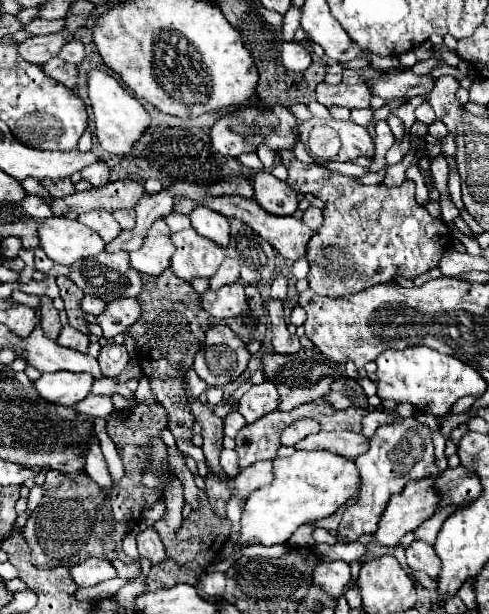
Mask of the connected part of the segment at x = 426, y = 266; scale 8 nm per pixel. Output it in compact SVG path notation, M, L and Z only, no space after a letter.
M292 158L286 182L298 192L312 192L326 202L324 224L310 240L306 254L310 262L308 282L316 294L328 294L332 298L350 296L378 282L392 282L396 274L412 280L436 268L450 244L448 226L442 218L432 218L416 202L416 188L408 178L400 186L366 186L360 178Z

